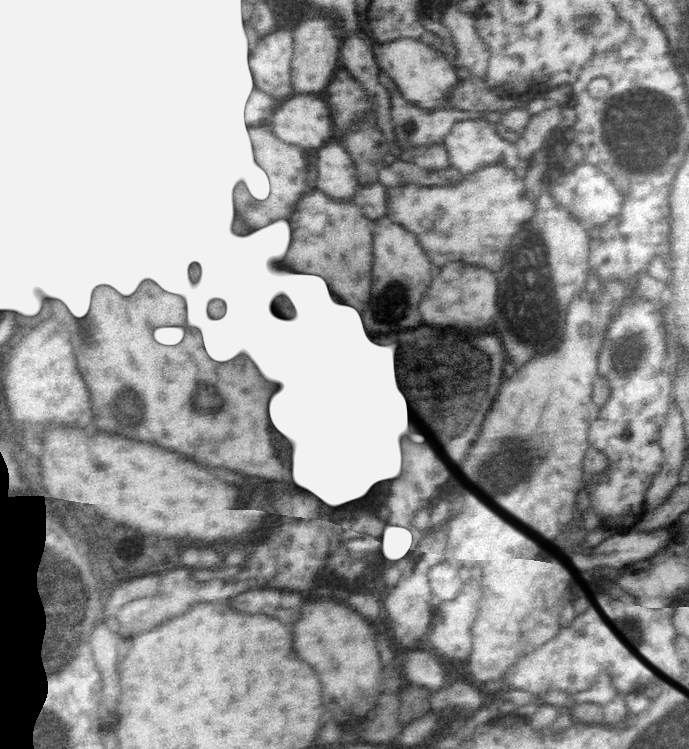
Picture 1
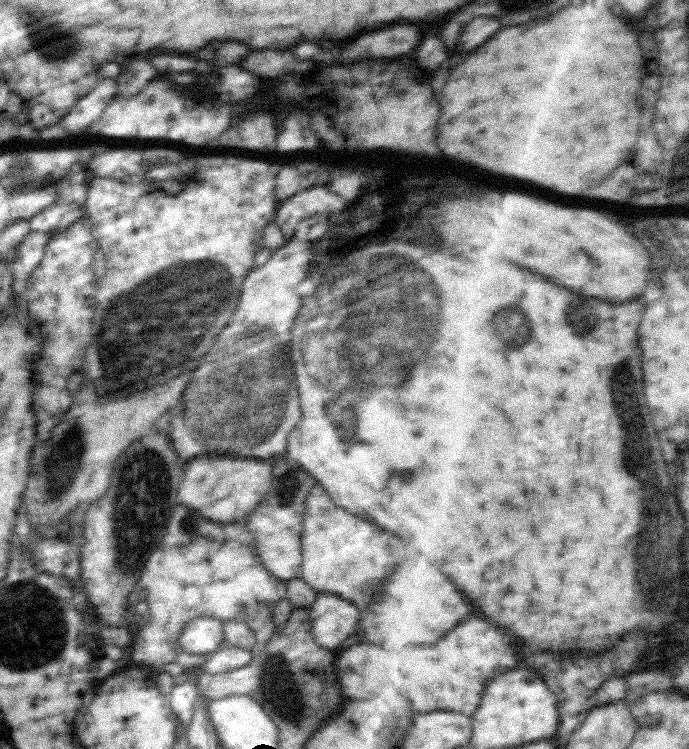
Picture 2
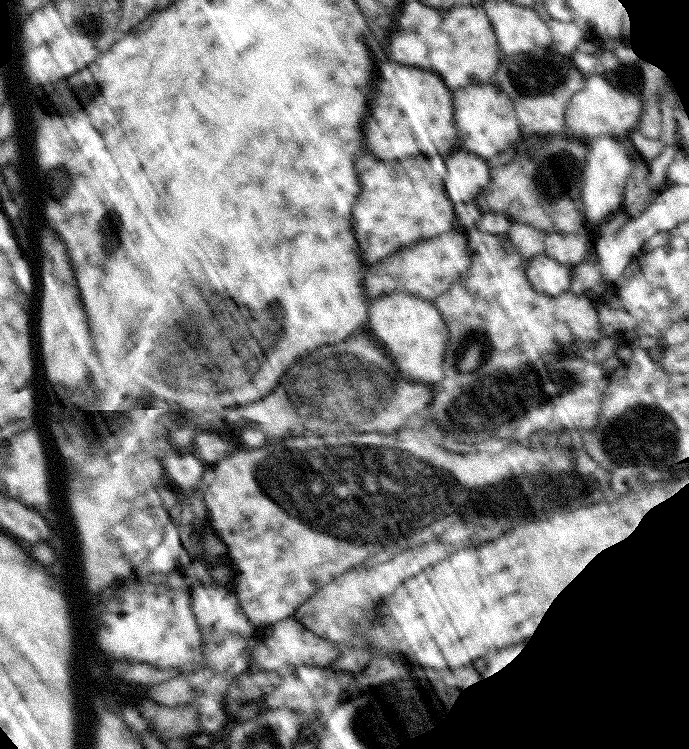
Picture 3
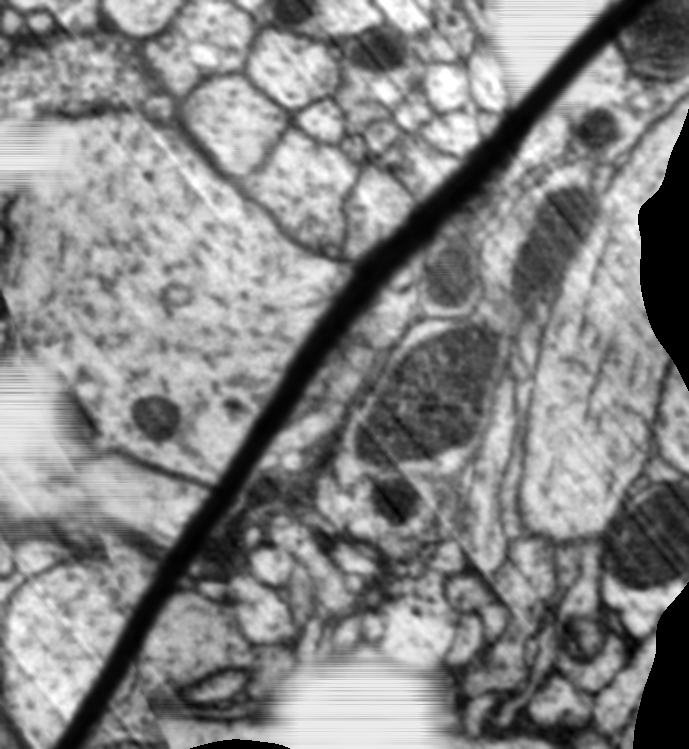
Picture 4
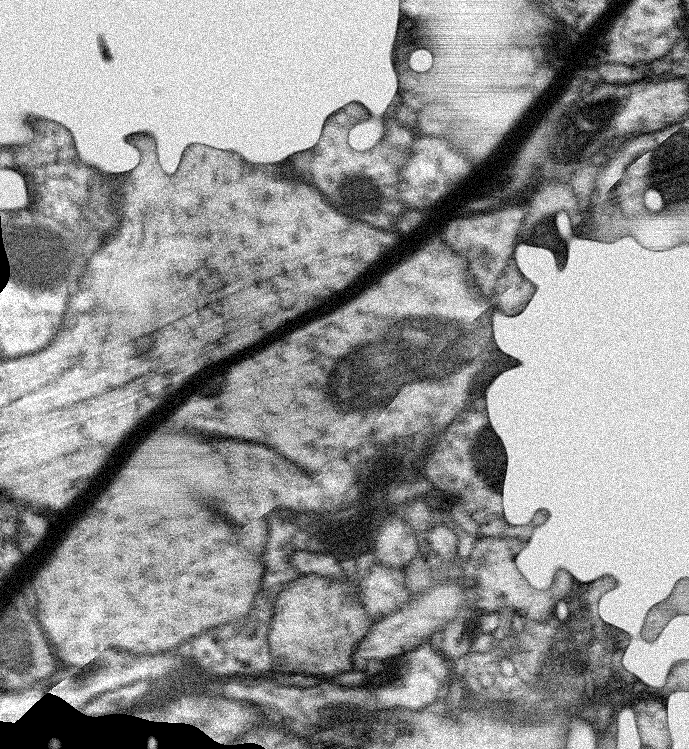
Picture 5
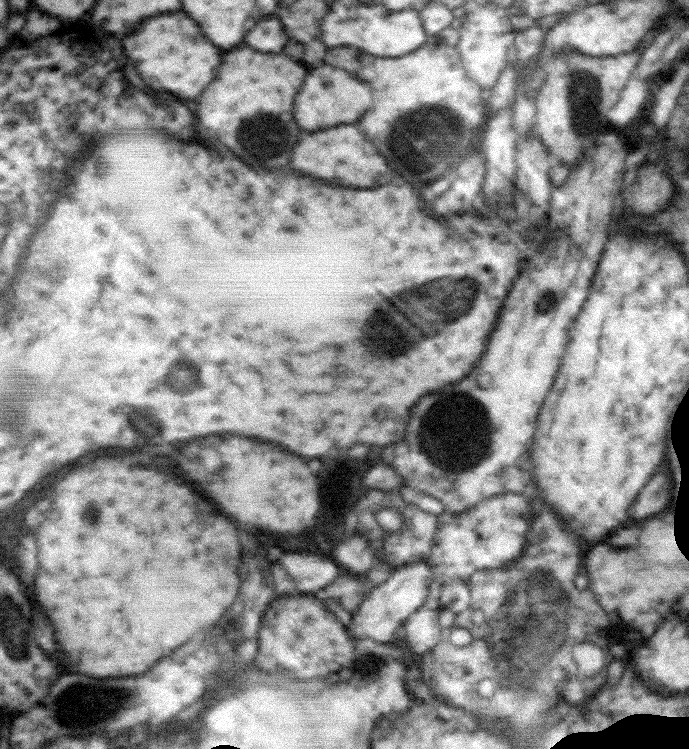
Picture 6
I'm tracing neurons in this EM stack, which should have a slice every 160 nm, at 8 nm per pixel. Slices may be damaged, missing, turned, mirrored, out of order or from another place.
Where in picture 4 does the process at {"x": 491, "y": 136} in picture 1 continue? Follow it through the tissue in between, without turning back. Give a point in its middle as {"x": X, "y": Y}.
{"x": 456, "y": 133}

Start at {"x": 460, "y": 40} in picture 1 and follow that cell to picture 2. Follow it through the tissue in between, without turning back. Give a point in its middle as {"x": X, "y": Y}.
{"x": 181, "y": 697}

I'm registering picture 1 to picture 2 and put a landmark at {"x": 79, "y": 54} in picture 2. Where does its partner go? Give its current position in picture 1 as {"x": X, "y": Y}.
{"x": 683, "y": 712}

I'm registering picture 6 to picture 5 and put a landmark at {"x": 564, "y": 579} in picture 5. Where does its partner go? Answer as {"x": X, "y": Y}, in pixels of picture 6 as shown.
{"x": 523, "y": 543}

